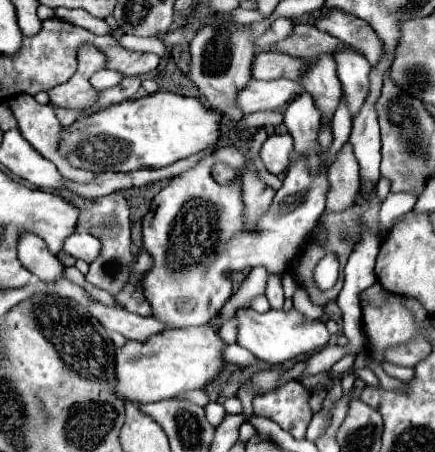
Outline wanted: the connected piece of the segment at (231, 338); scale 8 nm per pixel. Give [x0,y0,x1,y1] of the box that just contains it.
[219,314,237,344]

